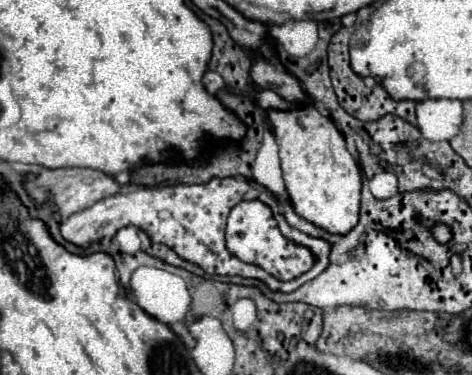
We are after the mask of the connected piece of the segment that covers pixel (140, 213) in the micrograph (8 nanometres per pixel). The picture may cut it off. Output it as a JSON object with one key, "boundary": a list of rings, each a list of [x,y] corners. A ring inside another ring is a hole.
{"boundary":[[[240,177],[212,179],[206,185],[176,185],[176,187],[160,187],[160,189],[129,184],[124,186],[120,193],[112,195],[112,197],[106,197],[106,199],[98,201],[96,205],[80,211],[80,213],[70,215],[66,221],[60,223],[60,233],[62,233],[62,237],[66,241],[86,249],[90,243],[114,237],[114,233],[118,229],[122,229],[122,227],[136,225],[136,227],[144,229],[152,241],[168,245],[182,259],[200,265],[210,275],[216,273],[216,275],[252,277],[252,279],[264,281],[272,291],[290,293],[290,291],[298,289],[300,285],[304,285],[306,281],[314,279],[316,275],[320,275],[328,267],[328,255],[330,255],[332,245],[322,237],[310,237],[310,235],[304,235],[302,231],[296,231],[294,227],[290,227],[286,223],[286,219],[282,215],[284,215],[282,207],[278,205],[278,201],[274,199],[274,195],[268,189],[252,187],[246,179],[240,179]],[[252,199],[258,199],[258,201],[266,203],[272,209],[274,217],[280,217],[280,229],[284,231],[284,235],[288,239],[296,239],[302,245],[306,245],[308,249],[312,249],[312,253],[316,255],[316,263],[308,273],[304,273],[298,279],[292,279],[292,281],[284,283],[284,281],[278,281],[276,277],[268,275],[258,265],[244,263],[244,261],[240,261],[236,255],[232,255],[228,251],[226,239],[224,239],[226,217],[228,217],[228,213],[230,213],[230,209],[234,205],[238,205],[240,201],[252,201]]]}

